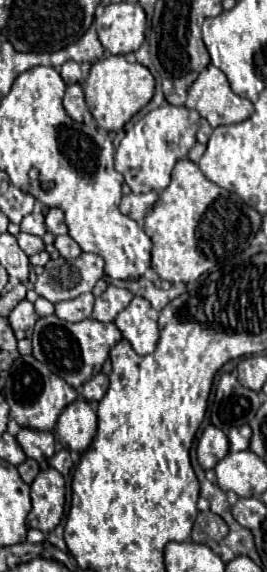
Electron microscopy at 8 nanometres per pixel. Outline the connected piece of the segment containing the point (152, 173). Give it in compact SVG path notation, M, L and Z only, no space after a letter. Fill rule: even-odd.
M163 103L127 131L115 151L115 169L125 177L125 183L133 193L161 193L169 185L175 163L179 159L185 159L189 149L197 143L195 135L199 129L199 119L199 113L193 109Z

